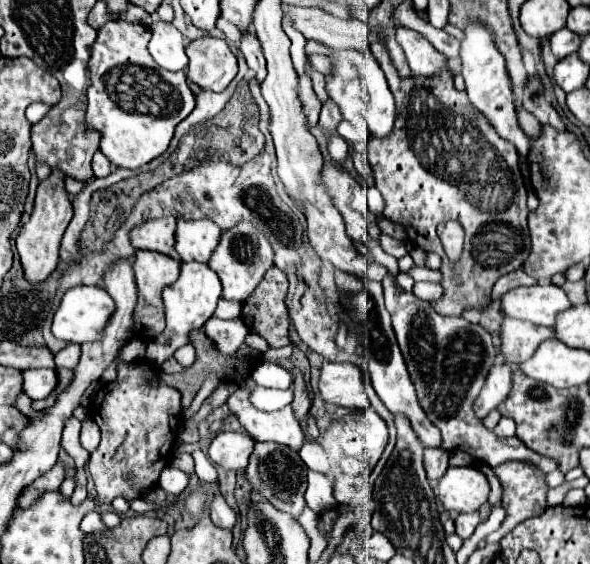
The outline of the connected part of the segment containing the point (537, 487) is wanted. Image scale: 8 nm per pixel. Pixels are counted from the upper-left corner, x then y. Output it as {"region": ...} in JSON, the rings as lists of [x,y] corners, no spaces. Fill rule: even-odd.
{"region":[[[511,460],[511,462],[503,462],[495,468],[495,474],[499,476],[501,484],[503,484],[503,508],[505,508],[505,520],[501,524],[499,530],[491,532],[487,536],[487,544],[497,544],[505,534],[509,534],[519,522],[533,518],[537,514],[541,514],[547,508],[545,496],[547,496],[547,482],[545,482],[545,472],[541,472],[539,468],[535,468],[531,462],[519,462],[519,460]]]}

